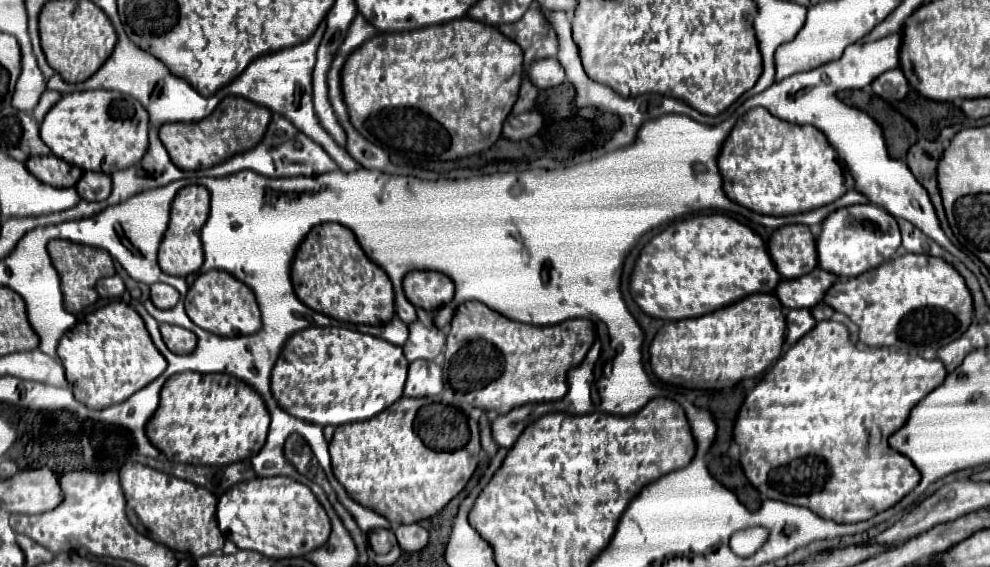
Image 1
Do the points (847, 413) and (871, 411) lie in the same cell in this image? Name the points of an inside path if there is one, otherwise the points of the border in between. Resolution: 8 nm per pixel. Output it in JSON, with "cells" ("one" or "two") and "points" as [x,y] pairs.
{"cells":"one","points":[[855,400]]}

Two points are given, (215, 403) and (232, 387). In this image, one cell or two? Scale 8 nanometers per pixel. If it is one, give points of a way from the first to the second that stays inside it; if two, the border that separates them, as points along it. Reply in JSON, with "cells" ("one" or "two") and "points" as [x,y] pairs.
{"cells":"one","points":[[226,398]]}

